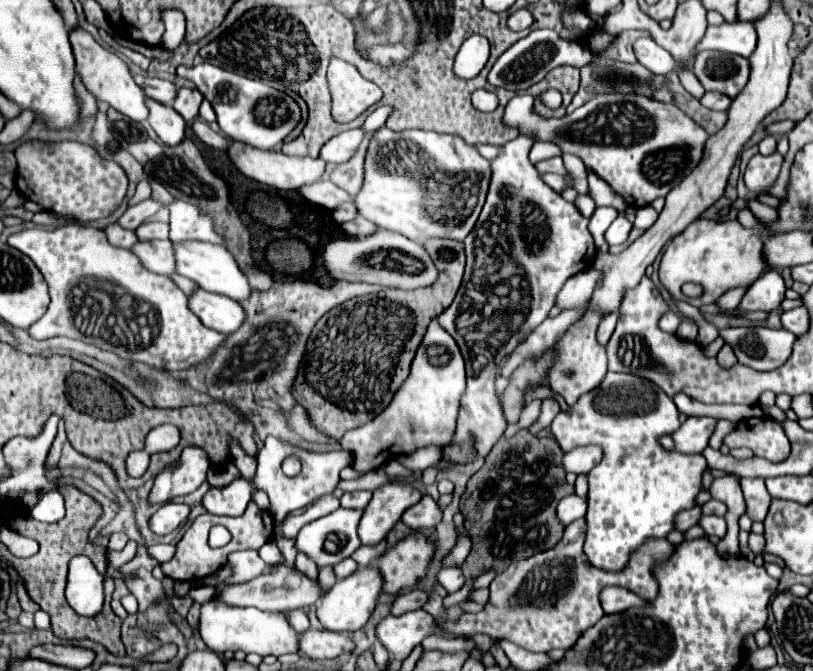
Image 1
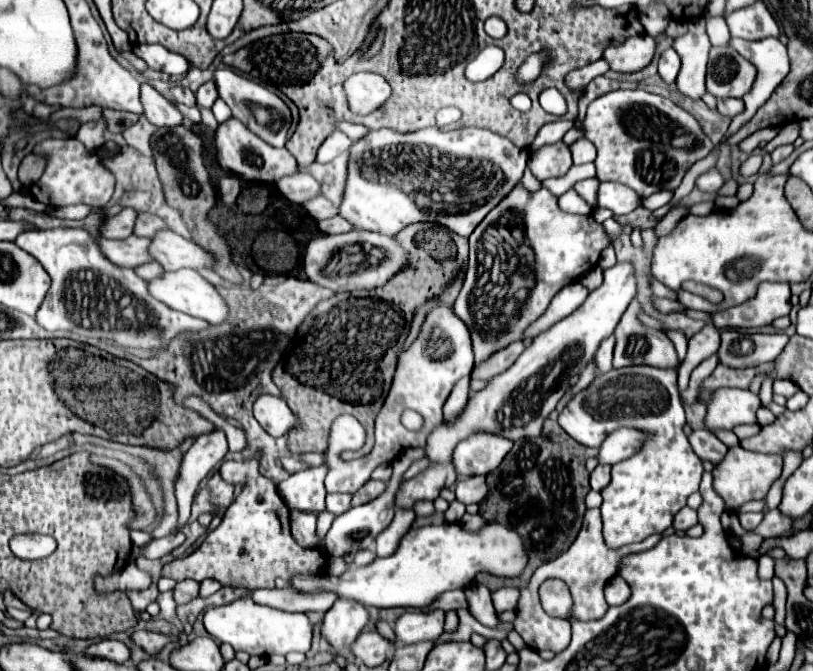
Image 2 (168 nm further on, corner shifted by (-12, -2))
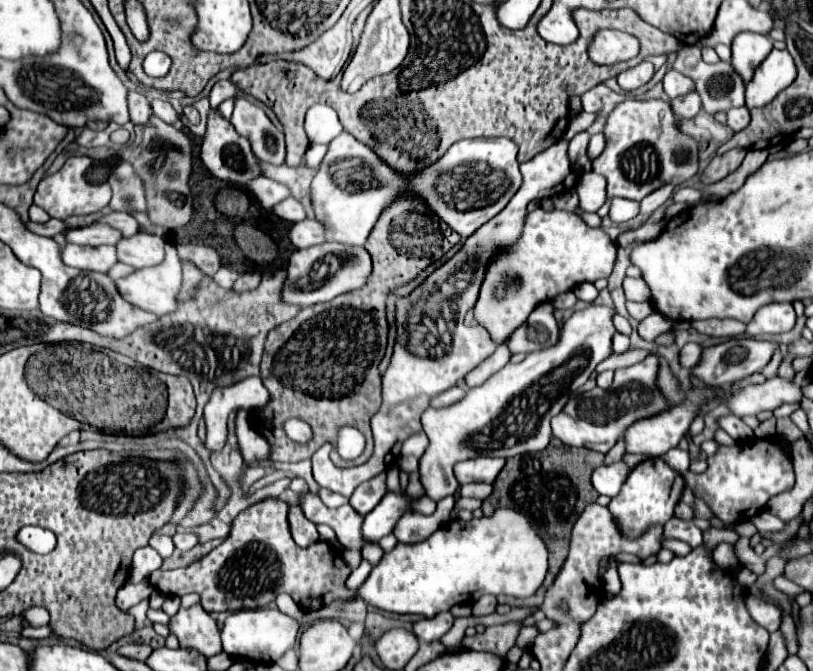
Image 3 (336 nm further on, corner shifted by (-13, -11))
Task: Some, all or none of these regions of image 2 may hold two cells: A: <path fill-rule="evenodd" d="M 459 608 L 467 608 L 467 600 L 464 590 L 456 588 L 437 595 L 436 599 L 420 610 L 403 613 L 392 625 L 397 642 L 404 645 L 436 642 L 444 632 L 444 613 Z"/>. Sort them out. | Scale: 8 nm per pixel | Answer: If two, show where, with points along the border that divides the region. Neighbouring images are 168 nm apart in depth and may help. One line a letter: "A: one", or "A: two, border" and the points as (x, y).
A: two, border (418, 610), (425, 613), (436, 609), (445, 611)

